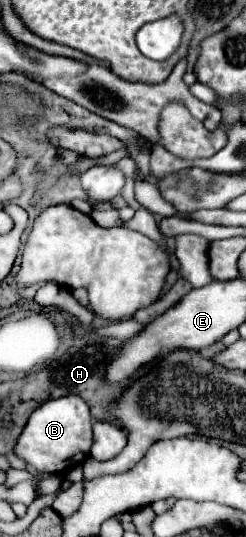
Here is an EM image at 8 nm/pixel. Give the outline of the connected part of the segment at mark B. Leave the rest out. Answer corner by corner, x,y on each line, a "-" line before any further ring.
62,397
40,405
28,419
18,443
16,455
40,473
58,473
82,465
92,449
92,415
80,397

